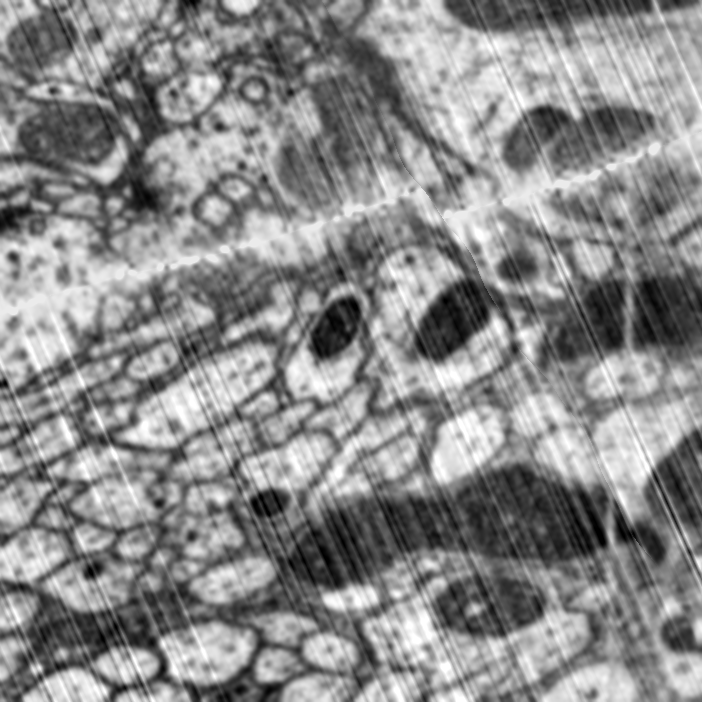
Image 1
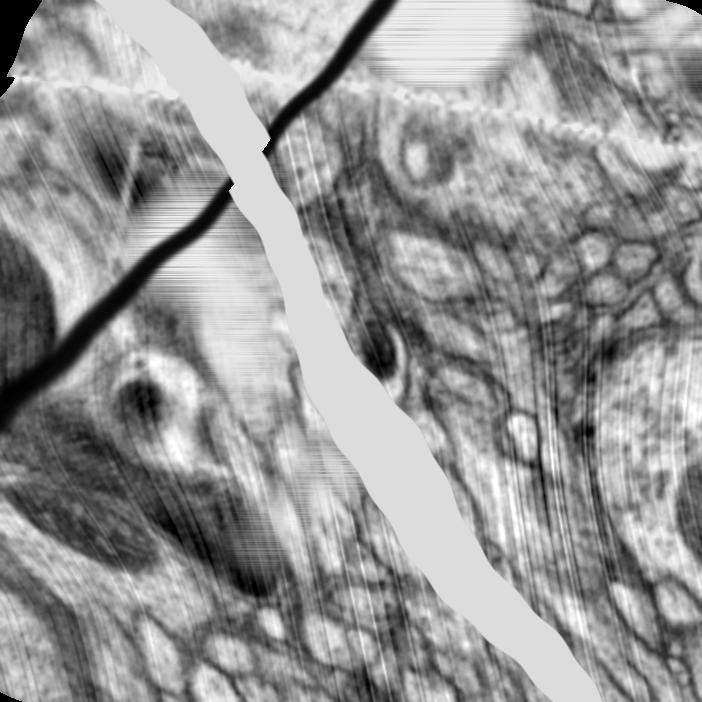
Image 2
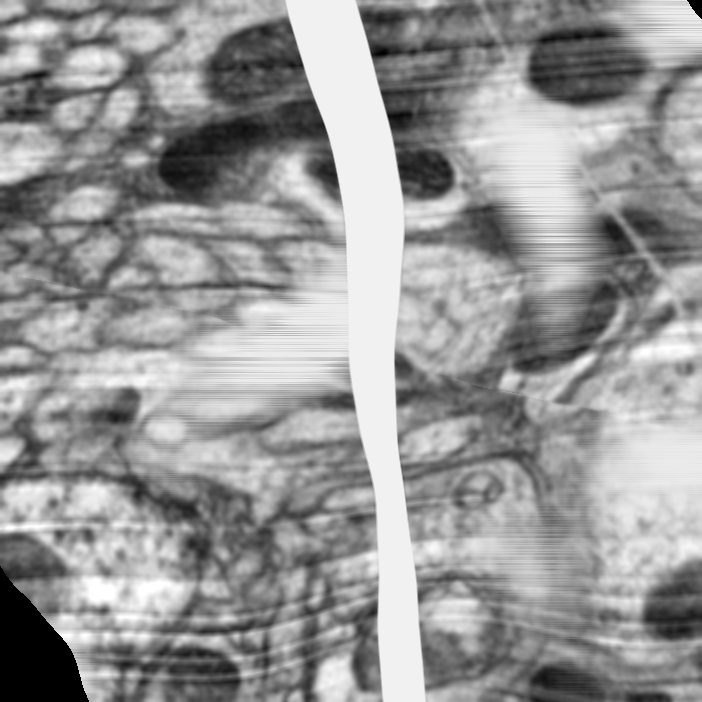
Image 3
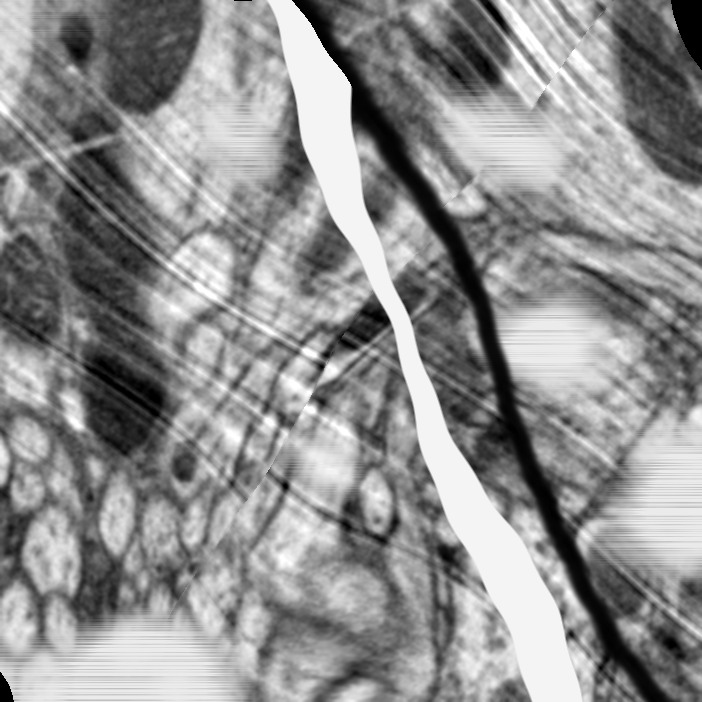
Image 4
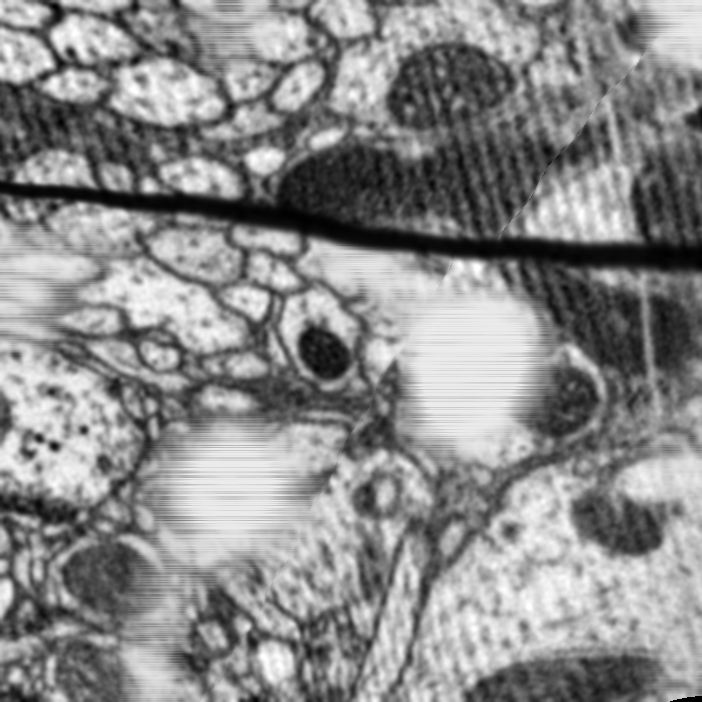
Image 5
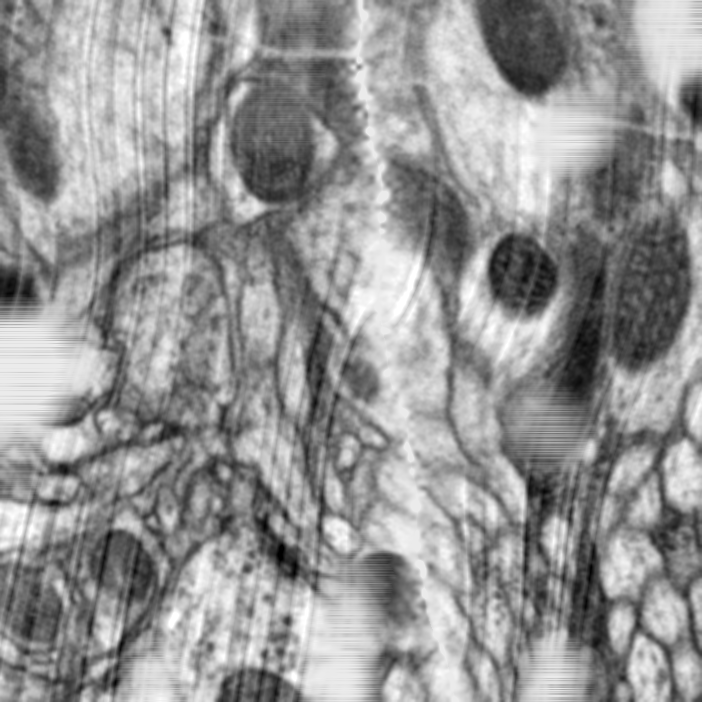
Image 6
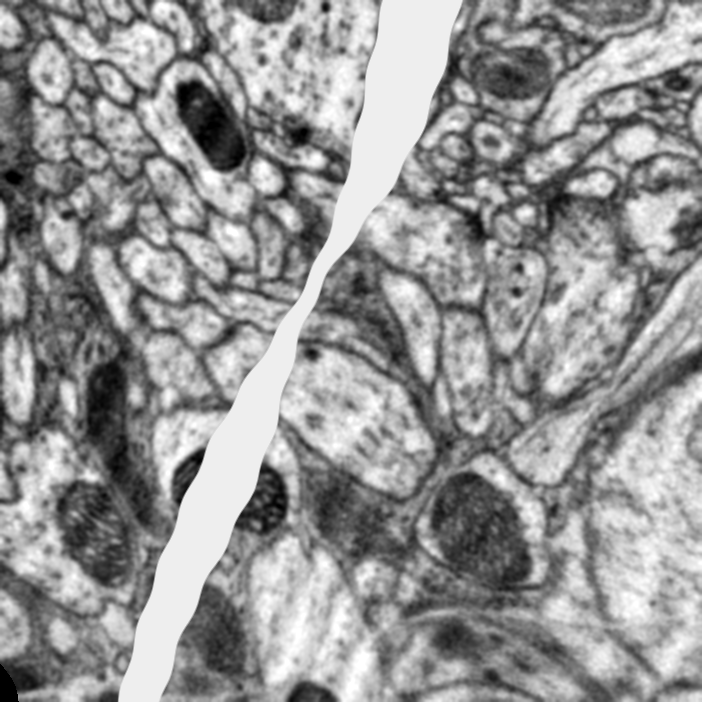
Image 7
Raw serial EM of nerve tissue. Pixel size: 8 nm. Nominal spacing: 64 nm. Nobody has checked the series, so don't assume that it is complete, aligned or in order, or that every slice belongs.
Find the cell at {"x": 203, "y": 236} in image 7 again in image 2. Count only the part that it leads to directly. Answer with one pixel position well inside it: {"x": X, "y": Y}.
{"x": 351, "y": 493}

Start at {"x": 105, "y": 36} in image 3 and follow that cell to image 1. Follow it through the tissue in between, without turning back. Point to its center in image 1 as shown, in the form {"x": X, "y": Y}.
{"x": 382, "y": 701}

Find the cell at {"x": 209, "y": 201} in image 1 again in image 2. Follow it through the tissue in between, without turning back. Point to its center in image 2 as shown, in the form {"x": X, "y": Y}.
{"x": 604, "y": 289}

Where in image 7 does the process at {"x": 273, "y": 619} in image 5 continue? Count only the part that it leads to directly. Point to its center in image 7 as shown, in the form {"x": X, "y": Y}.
{"x": 598, "y": 183}

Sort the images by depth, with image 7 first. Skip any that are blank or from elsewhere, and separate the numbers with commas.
7, 6, 3, 2, 5, 4, 1

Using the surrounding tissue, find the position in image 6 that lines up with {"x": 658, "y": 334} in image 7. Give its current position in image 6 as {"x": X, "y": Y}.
{"x": 97, "y": 272}

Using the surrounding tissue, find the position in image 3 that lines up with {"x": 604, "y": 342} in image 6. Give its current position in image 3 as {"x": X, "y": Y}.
{"x": 236, "y": 113}

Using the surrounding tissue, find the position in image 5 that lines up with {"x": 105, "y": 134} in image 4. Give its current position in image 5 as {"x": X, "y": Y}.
{"x": 618, "y": 148}

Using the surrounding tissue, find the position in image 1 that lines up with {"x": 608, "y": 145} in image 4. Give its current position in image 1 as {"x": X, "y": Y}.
{"x": 502, "y": 63}

